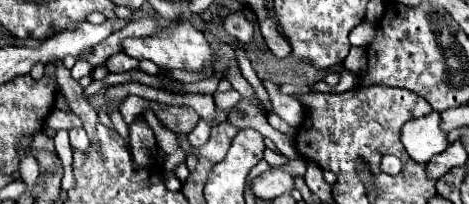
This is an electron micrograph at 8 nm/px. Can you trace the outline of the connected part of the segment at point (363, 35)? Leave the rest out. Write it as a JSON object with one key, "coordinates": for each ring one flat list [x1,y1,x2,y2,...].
{"coordinates":[[364,20,350,32,349,41,352,46,365,47,372,42,375,33,376,28]]}

